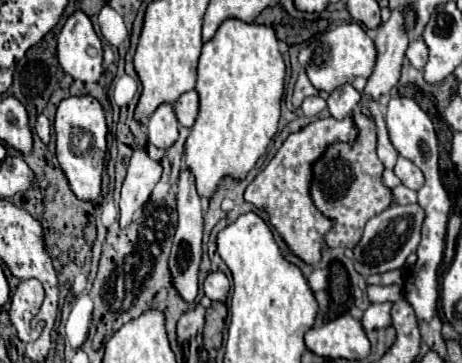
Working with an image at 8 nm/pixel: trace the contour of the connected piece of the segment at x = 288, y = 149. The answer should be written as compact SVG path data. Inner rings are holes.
M354 114L346 116L344 120L320 118L298 132L292 132L282 148L276 152L276 156L270 160L270 164L248 184L244 192L244 200L254 204L256 208L262 208L268 214L270 224L276 228L288 250L304 260L306 264L318 264L322 260L322 250L326 246L324 236L334 226L334 220L330 216L322 216L318 208L314 208L312 196L310 196L310 184L312 184L312 168L322 158L322 152L334 142L354 142L358 138L358 128L354 128Z

